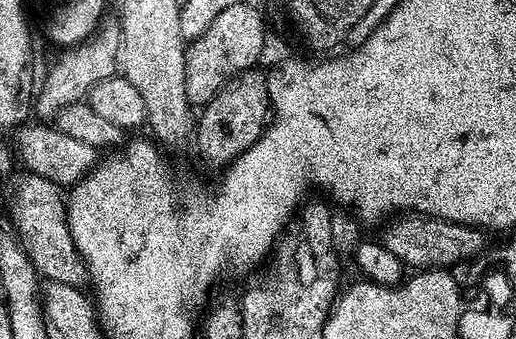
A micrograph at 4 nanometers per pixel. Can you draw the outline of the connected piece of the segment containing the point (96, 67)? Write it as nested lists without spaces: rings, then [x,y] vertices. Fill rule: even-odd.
[[[116,22],[108,23],[102,24],[86,42],[62,50],[52,63],[31,107],[34,118],[40,124],[52,124],[56,114],[63,108],[82,102],[99,81],[110,79],[116,74],[121,52],[121,26]]]

